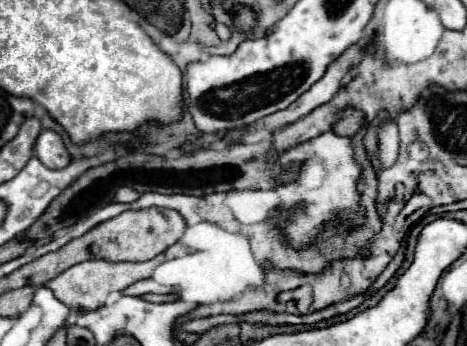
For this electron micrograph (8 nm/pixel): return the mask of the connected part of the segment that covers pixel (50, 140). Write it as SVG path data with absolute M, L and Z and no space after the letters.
M42 131L36 139L36 157L50 169L62 169L72 161L72 155L64 147L62 137L56 131Z

